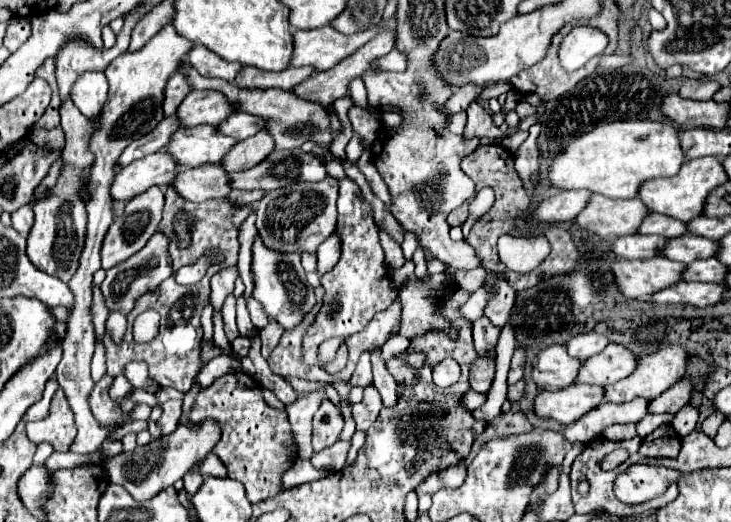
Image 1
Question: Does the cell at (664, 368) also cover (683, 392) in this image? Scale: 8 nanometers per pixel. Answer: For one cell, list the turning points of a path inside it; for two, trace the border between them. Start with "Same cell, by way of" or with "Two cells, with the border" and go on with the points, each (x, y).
Two cells, with the border (651, 401), (685, 377)

